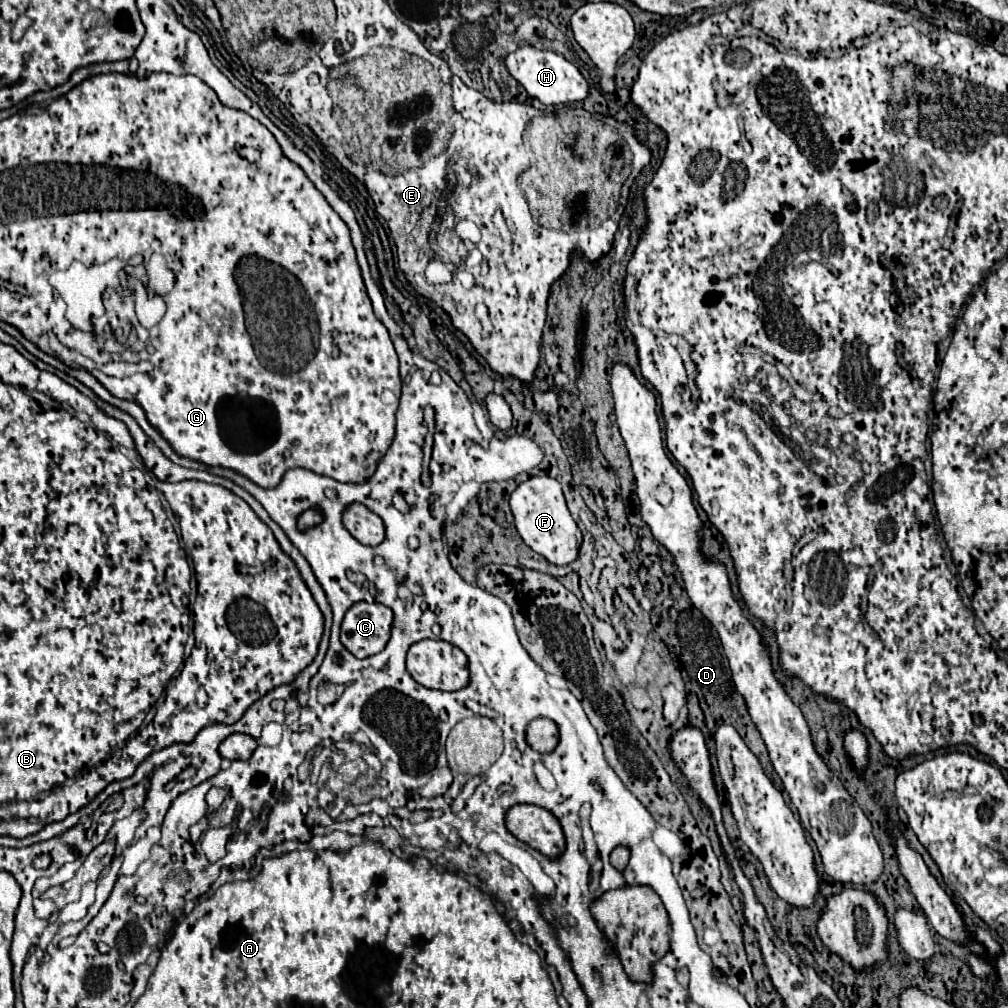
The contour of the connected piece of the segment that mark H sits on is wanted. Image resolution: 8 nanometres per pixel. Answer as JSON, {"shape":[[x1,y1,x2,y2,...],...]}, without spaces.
{"shape":[[522,44,514,52,504,56,504,64,506,64,510,76,516,78,526,88,528,94,532,98,538,98,546,106,578,102,578,100,584,100,590,94,590,84,582,76,582,72,572,62,568,62,564,56,560,56,556,52,536,50,530,44]]}

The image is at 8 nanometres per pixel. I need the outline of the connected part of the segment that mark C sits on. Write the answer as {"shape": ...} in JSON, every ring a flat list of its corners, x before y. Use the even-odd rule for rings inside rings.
{"shape":[[356,602,342,620,340,642,356,656,366,658,384,650,390,640,392,610,378,602]]}

